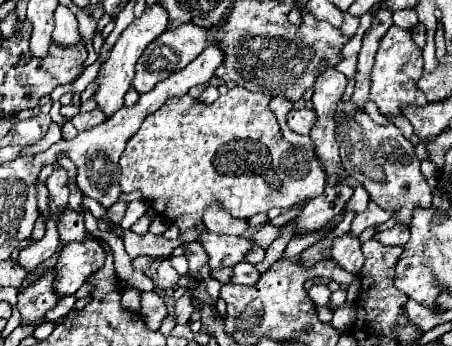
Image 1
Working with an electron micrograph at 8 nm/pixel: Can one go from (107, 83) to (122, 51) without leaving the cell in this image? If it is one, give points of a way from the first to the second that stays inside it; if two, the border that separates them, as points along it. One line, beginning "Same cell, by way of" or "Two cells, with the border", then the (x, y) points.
Same cell, by way of (115, 68)

